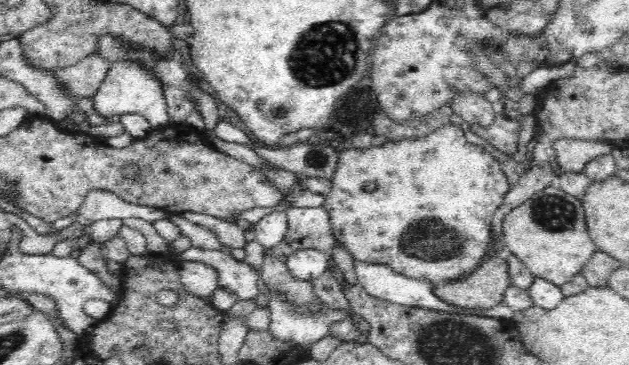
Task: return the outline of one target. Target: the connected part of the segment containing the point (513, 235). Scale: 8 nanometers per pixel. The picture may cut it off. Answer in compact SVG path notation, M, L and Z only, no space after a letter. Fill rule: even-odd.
M549 186L536 193L523 205L514 208L503 220L503 244L518 257L535 277L557 286L569 282L591 256L597 252L587 229L585 208L577 199L558 186Z

